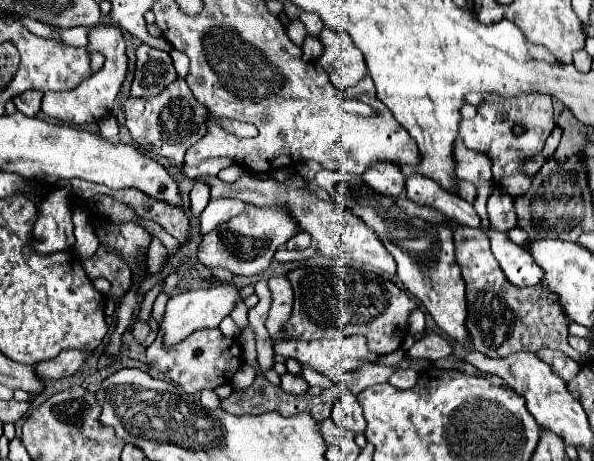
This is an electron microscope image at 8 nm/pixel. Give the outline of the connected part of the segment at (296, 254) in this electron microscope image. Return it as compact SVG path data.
M310 246L310 248L304 248L304 250L288 250L288 248L280 248L278 252L276 252L276 260L278 262L294 262L294 260L306 260L306 258L310 258L310 256L314 256L316 254L316 248L314 246Z

